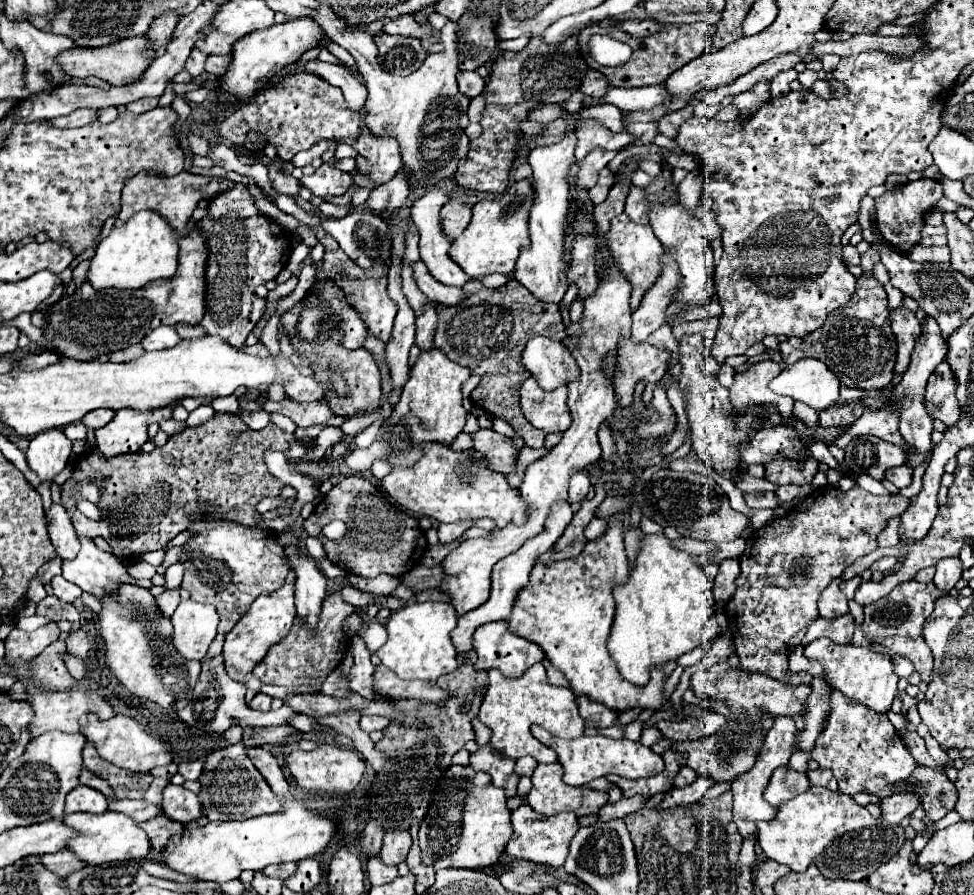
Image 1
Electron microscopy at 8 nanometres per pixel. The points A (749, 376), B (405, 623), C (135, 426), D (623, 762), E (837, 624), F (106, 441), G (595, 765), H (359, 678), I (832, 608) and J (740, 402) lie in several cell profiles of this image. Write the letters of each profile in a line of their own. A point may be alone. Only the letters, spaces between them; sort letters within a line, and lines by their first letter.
A J
B
C F
D G
E
H
I

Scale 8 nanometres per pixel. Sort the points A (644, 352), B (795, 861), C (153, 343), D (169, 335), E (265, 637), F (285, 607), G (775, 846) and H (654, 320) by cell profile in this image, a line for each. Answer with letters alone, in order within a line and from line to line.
A
B G
C D
E F
H

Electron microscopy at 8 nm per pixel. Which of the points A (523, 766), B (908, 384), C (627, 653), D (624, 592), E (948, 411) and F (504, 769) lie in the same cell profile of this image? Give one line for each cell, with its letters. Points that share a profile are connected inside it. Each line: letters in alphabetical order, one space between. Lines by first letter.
A
B
C D
E
F

